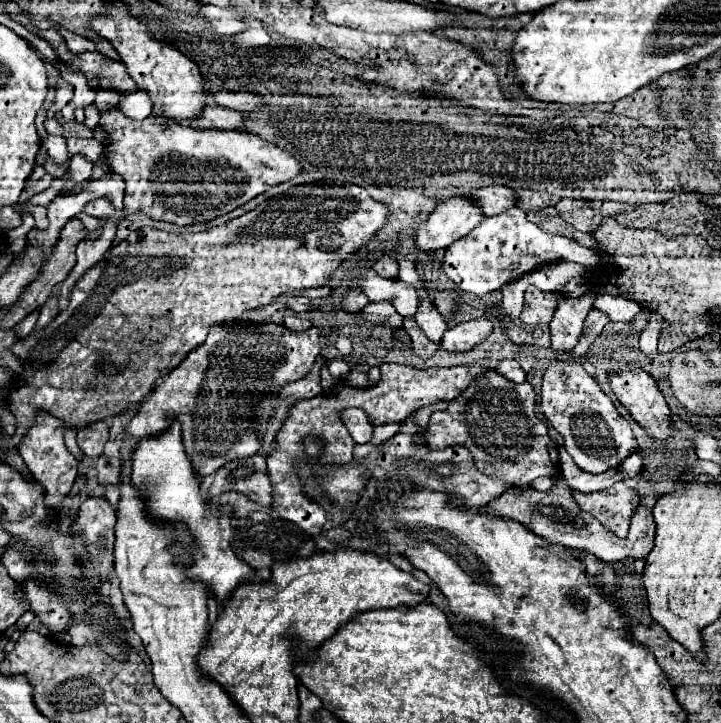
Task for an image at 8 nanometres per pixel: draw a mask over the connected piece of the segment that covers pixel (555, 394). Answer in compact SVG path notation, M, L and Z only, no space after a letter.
M553 359L549 363L541 387L541 411L563 435L563 445L573 461L589 473L603 473L609 467L617 467L637 447L629 423L621 417L613 401L599 389L583 365L575 361Z

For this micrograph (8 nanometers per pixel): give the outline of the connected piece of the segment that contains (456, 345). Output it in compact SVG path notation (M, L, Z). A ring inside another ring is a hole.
M479 317L467 323L459 323L453 329L447 329L443 335L443 347L447 351L469 351L475 345L483 343L493 333L493 321Z

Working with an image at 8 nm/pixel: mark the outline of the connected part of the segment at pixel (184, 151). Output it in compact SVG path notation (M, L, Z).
M111 109L101 113L99 123L109 131L109 165L111 171L119 173L127 183L125 189L125 213L143 211L151 219L171 221L177 225L191 225L199 221L207 221L215 215L227 213L237 205L247 203L249 199L265 193L267 187L291 181L301 173L299 161L281 147L265 143L257 135L243 131L219 131L219 129L195 129L185 127L175 121L167 121L163 117L147 117L143 121L127 119L119 109Z

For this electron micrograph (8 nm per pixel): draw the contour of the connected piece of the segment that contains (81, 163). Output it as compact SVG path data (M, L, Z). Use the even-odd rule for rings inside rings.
M75 153L71 157L71 177L69 181L61 187L61 191L67 191L67 189L73 189L75 183L81 183L85 179L91 177L91 171L93 171L93 163L89 159L85 159L81 153Z

